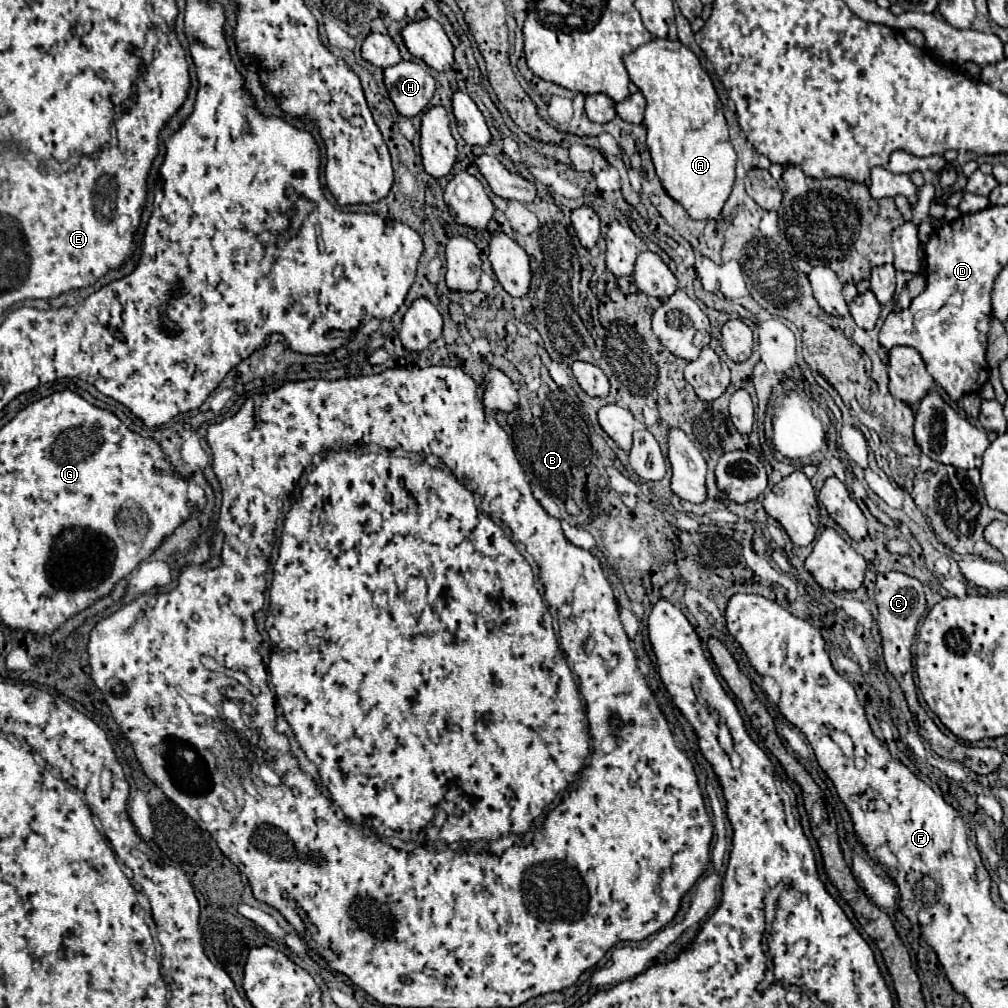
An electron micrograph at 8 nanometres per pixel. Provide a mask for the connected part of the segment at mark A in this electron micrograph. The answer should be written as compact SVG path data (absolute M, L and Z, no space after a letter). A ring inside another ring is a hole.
M652 38L648 44L640 46L636 52L624 58L630 80L640 88L648 106L644 126L648 130L648 150L666 194L682 204L692 220L720 220L722 206L726 204L730 190L734 186L734 166L736 152L728 140L728 124L724 118L722 102L712 86L710 76L702 70L700 60L692 50L680 42Z

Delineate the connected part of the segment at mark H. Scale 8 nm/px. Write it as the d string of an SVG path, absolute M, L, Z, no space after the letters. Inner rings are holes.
M400 62L384 70L384 84L398 114L416 116L434 96L434 78L418 62Z

